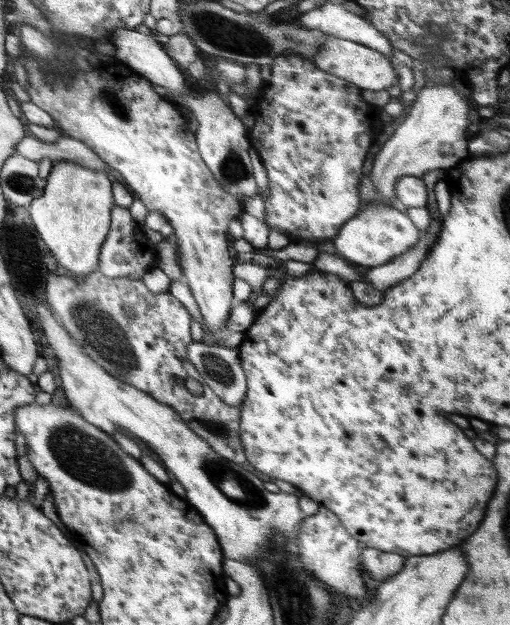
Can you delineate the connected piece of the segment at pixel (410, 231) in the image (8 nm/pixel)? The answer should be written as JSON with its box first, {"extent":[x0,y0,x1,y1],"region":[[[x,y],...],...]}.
{"extent":[332,202,420,267],"region":[[[376,202],[362,206],[357,215],[343,225],[332,242],[337,254],[353,264],[378,267],[416,247],[420,234],[406,213]]]}

